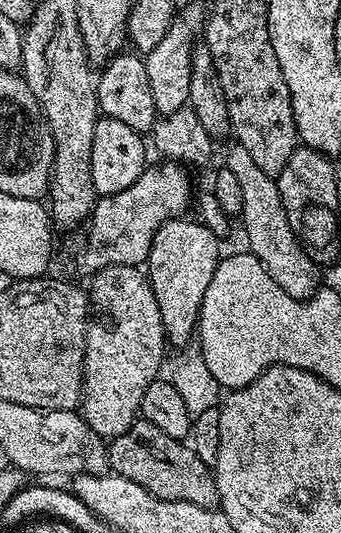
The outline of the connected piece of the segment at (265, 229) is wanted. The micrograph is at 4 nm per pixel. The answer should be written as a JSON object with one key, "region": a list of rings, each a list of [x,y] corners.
{"region":[[[237,141],[231,142],[231,147],[227,149],[224,166],[232,171],[241,186],[244,203],[240,223],[246,230],[249,254],[258,258],[264,269],[268,269],[272,281],[276,281],[276,285],[280,285],[288,297],[306,299],[313,295],[320,286],[320,267],[310,260],[302,242],[298,240],[298,234],[292,225],[288,225],[288,213],[284,213],[284,201],[280,201],[277,178],[260,170],[255,159],[248,154],[248,149],[241,147]]]}

